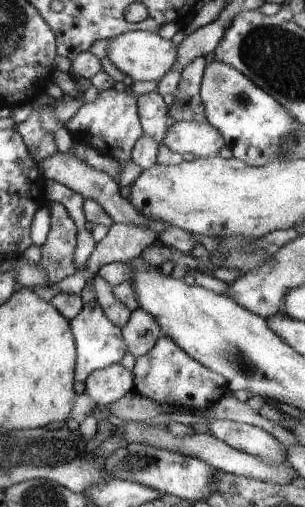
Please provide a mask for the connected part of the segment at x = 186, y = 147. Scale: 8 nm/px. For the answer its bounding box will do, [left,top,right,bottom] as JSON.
[160,121,225,157]

